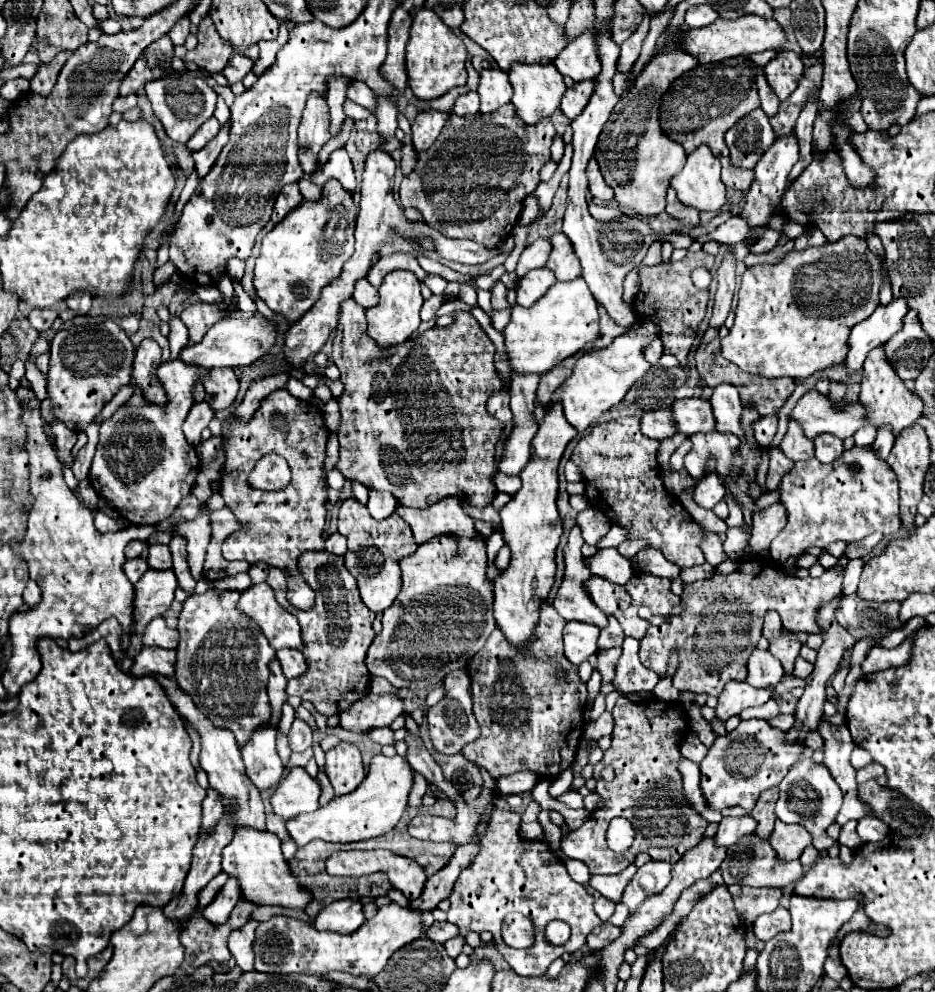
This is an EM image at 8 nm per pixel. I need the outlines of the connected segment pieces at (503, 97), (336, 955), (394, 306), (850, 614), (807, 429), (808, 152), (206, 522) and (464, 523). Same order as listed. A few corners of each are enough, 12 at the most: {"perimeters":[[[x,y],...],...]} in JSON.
{"perimeters":[[[482,69],[480,113],[510,103],[512,87],[502,69]],[[390,901],[350,935],[272,917],[254,969],[378,975],[422,937],[422,911]],[[392,271],[366,309],[368,335],[382,347],[420,325],[420,281]],[[854,593],[836,619],[859,641],[898,629],[900,601],[878,603]],[[810,389],[792,409],[806,437],[840,439],[866,425],[866,407]],[[814,101],[796,121],[800,161],[792,167],[788,185],[812,163]],[[210,519],[180,521],[174,533],[188,539],[188,565],[200,579]],[[444,497],[424,509],[398,505],[416,543],[438,533],[474,537],[460,497]]]}

